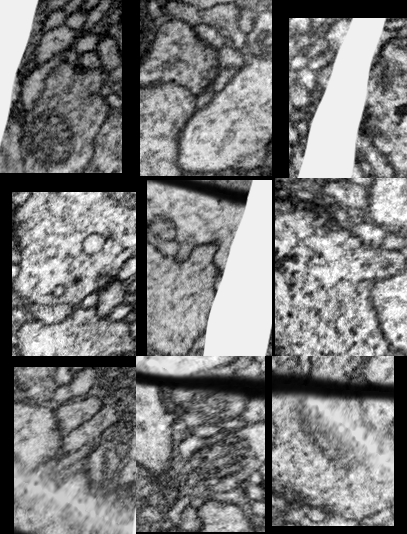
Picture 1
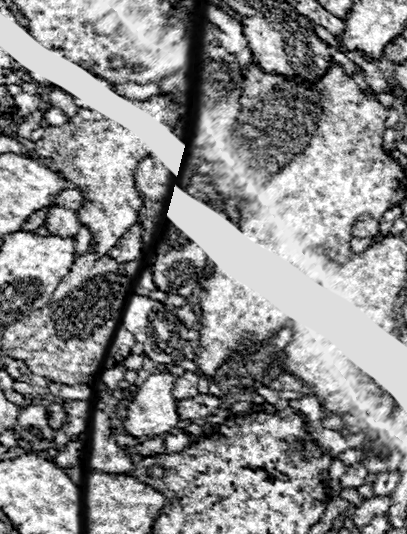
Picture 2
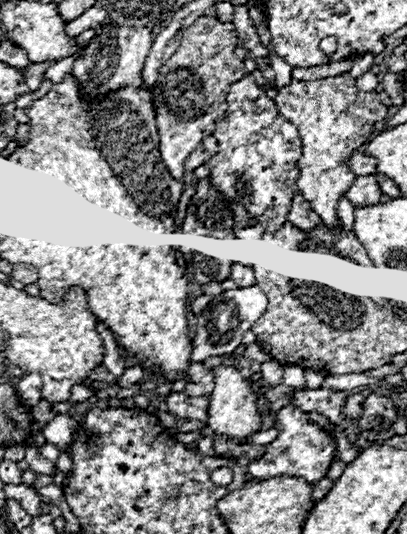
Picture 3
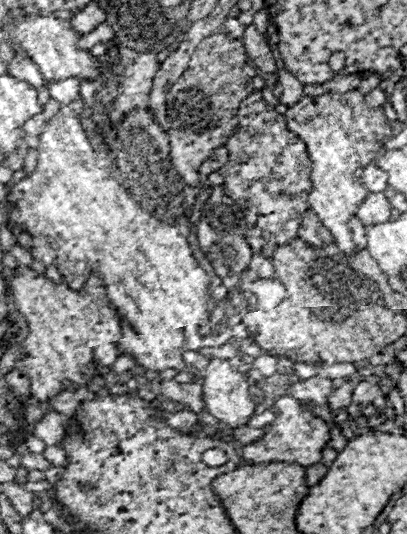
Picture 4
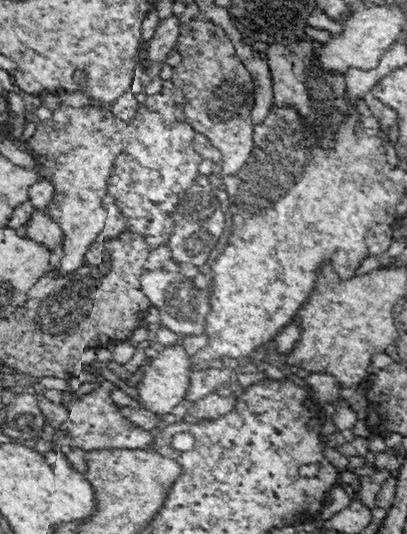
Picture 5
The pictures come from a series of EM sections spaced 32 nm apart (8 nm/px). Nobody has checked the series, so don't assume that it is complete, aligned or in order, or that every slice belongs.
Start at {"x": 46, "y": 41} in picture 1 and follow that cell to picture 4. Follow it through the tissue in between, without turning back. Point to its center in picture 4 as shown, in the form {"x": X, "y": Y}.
{"x": 200, "y": 7}

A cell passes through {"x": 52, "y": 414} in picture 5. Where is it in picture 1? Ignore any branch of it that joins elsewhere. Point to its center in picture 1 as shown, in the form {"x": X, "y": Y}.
{"x": 247, "y": 18}

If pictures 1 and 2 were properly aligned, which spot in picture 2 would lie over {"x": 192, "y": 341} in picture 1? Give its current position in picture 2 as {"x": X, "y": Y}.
{"x": 319, "y": 382}

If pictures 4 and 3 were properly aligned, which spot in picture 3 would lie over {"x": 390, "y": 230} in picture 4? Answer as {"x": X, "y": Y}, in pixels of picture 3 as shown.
{"x": 381, "y": 216}

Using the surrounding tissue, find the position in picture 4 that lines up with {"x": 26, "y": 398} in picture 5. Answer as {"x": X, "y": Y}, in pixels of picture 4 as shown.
{"x": 364, "y": 386}

